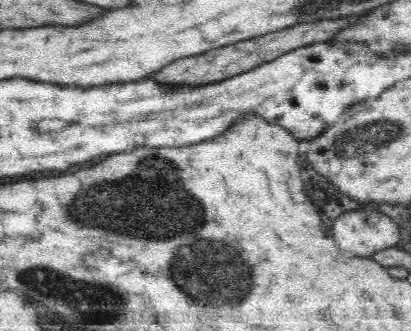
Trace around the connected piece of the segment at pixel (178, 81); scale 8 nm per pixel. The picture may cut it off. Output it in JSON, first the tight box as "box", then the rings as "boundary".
{"box":[146,17,356,93],"boundary":[[[352,17],[350,20],[339,21],[320,21],[318,24],[300,24],[295,28],[285,28],[267,36],[257,36],[251,40],[243,40],[230,45],[230,47],[224,47],[224,49],[218,48],[214,49],[214,51],[208,51],[208,53],[200,55],[200,57],[188,57],[188,59],[174,61],[172,65],[166,65],[164,69],[160,69],[156,73],[150,73],[146,79],[156,83],[162,89],[168,87],[170,93],[175,93],[180,89],[200,89],[208,85],[219,84],[222,81],[231,80],[232,77],[255,69],[257,66],[270,63],[289,51],[308,45],[325,43],[333,36],[336,29],[351,24],[356,18]]]}

